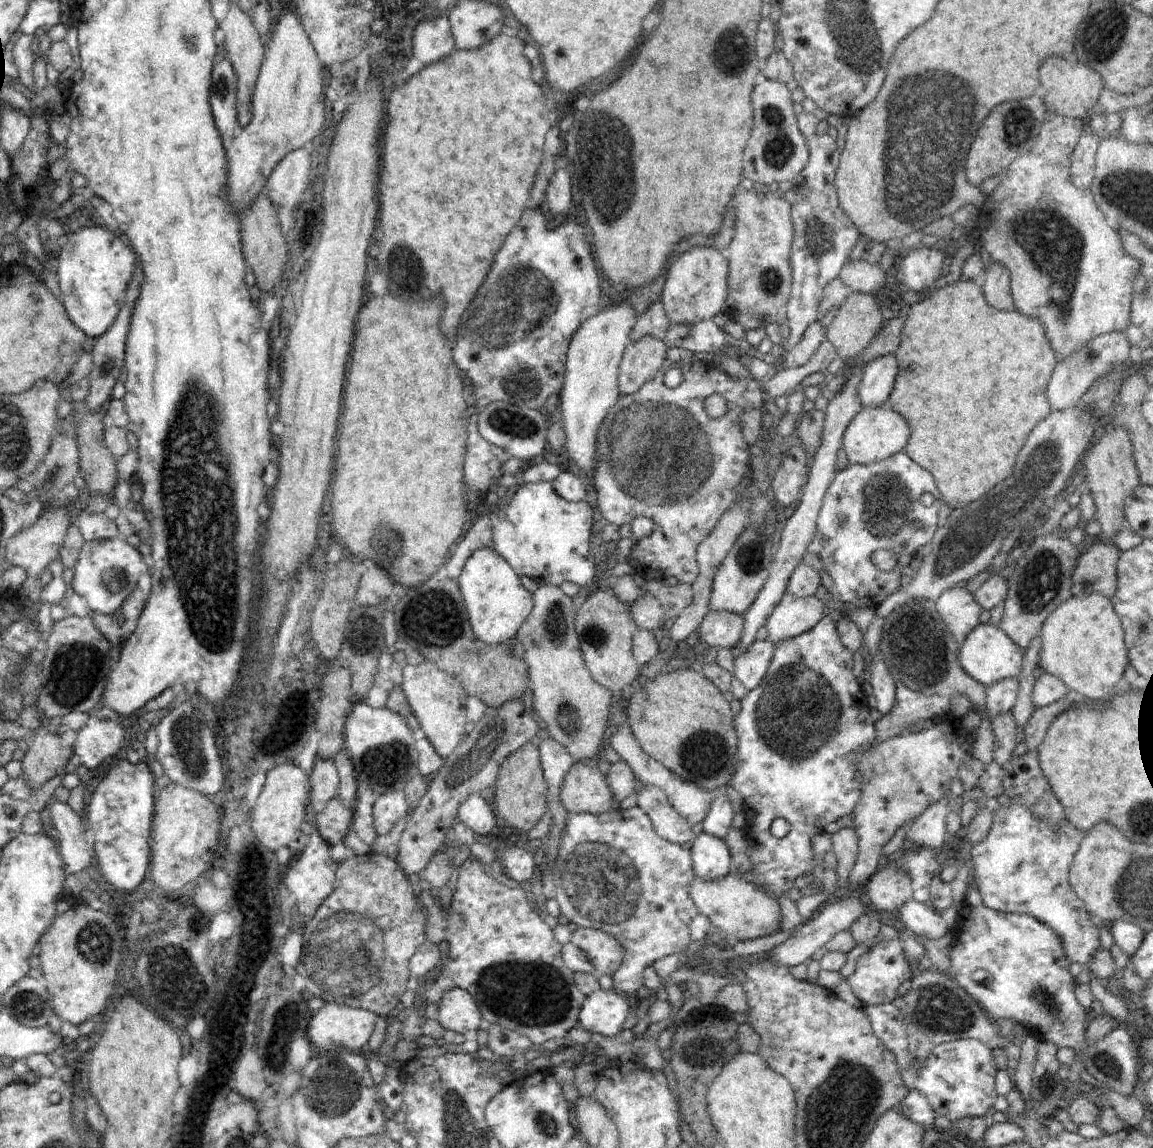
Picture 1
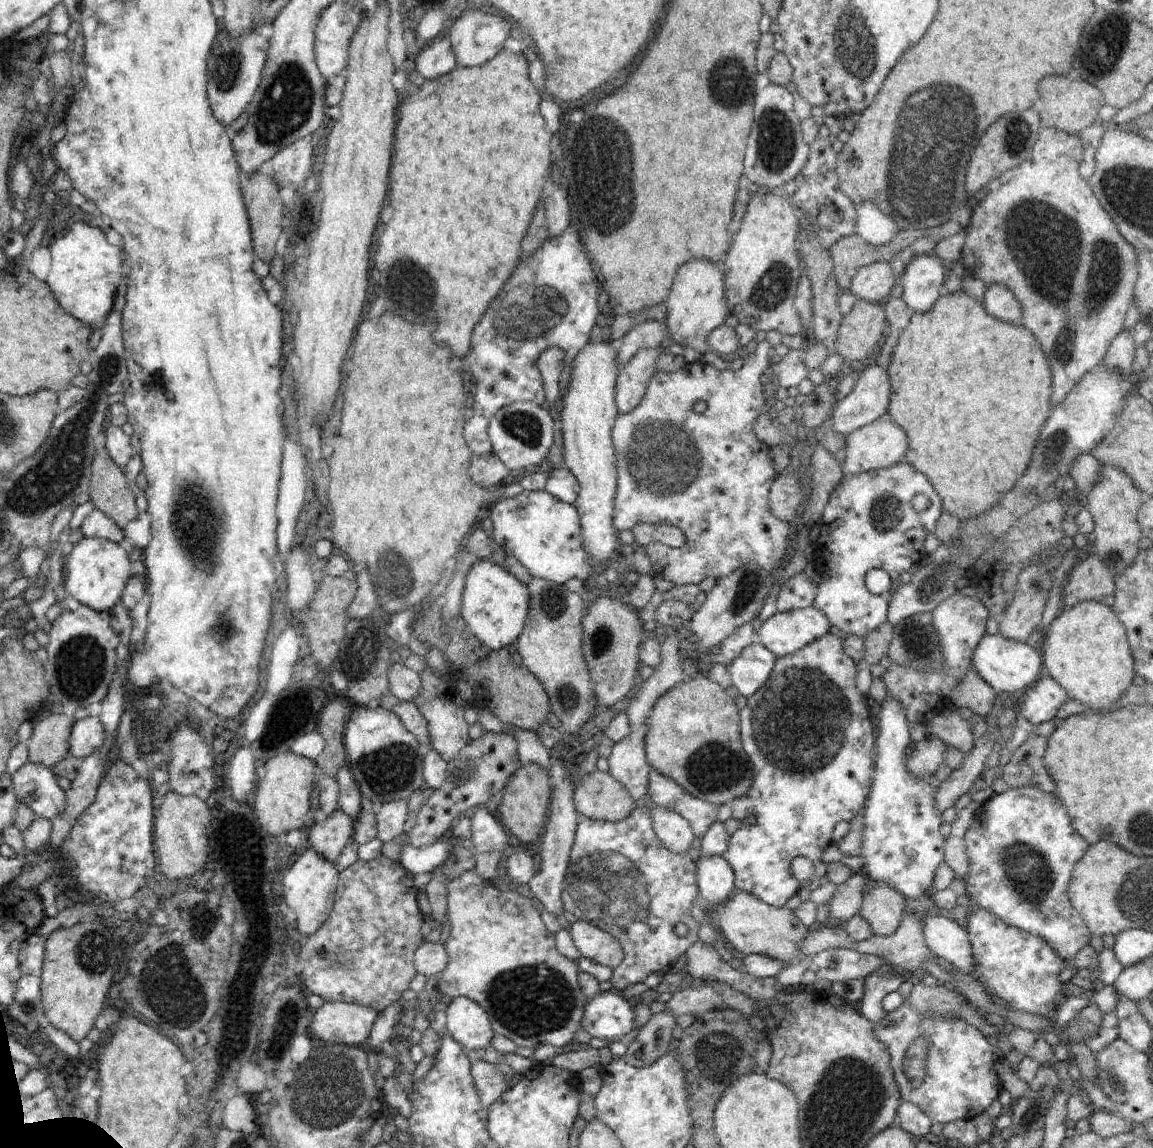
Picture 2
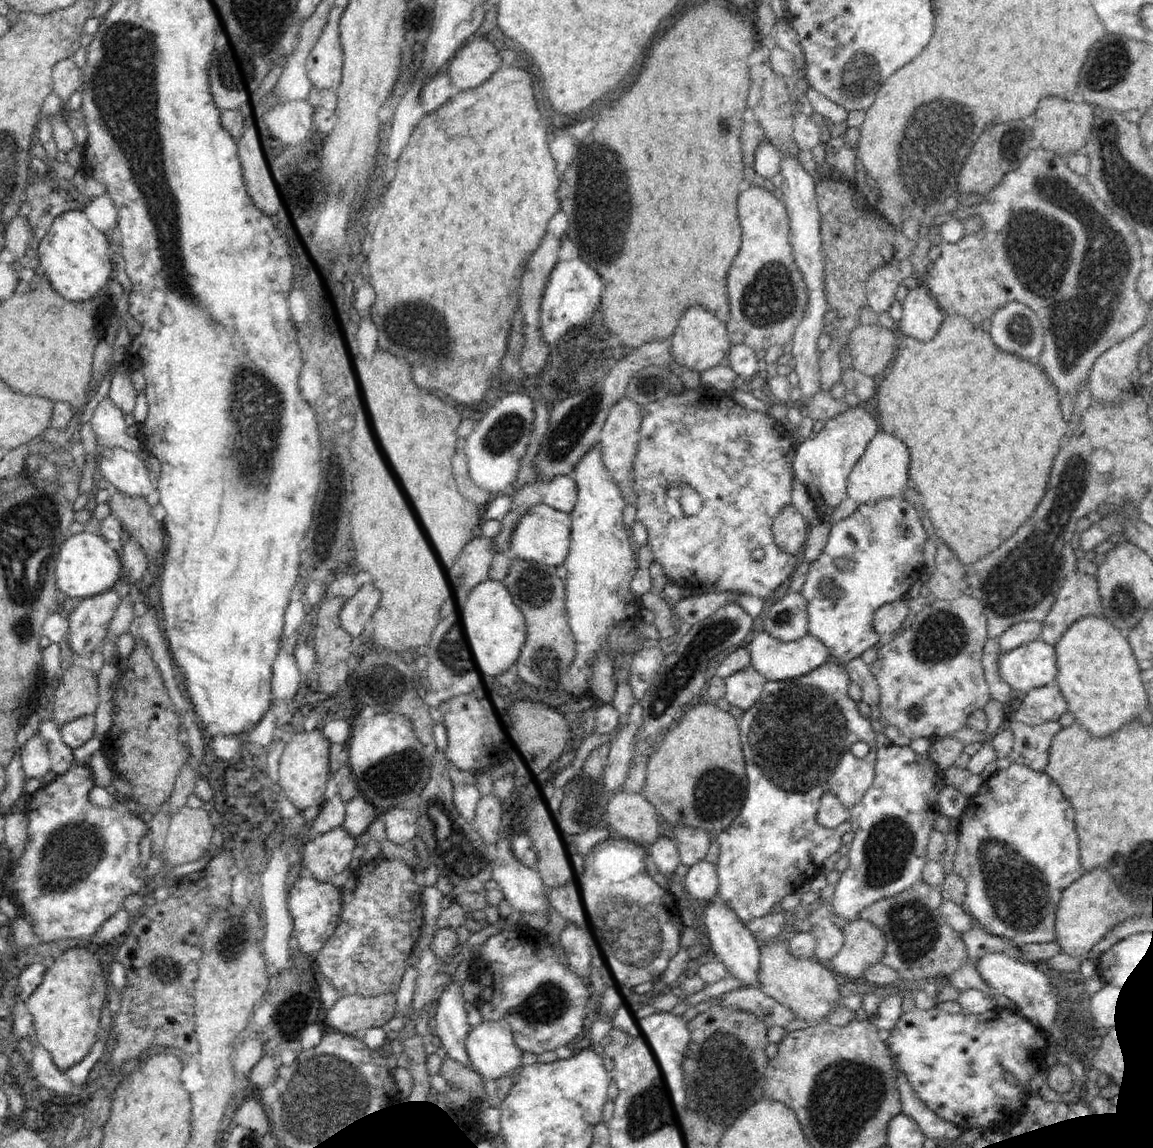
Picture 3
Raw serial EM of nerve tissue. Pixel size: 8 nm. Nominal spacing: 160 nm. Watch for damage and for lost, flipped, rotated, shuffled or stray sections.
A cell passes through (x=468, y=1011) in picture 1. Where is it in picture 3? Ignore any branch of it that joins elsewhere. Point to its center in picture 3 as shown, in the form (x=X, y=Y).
(x=493, y=1053)

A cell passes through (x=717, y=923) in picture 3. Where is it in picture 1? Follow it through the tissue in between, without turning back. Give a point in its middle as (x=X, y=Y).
(x=712, y=860)

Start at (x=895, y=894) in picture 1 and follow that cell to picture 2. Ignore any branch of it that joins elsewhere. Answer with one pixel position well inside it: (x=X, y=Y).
(x=883, y=909)

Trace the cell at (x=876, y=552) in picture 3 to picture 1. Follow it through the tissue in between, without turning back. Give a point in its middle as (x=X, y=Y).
(x=877, y=506)

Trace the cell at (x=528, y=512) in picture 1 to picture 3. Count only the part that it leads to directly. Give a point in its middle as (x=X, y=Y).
(x=542, y=536)

